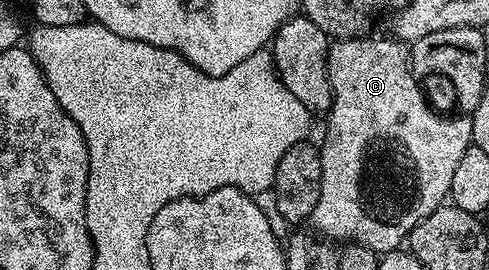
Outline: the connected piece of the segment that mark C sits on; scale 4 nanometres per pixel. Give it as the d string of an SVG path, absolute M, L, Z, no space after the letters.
M393 37L369 38L330 42L325 56L333 105L327 112L329 132L325 135L325 144L319 147L323 181L311 223L321 231L337 231L341 239L357 231L361 238L358 240L364 241L370 251L388 253L398 250L408 240L411 229L450 198L451 180L473 142L473 120L469 117L444 119L433 111L417 84L420 82L413 73L411 55L404 42Z

